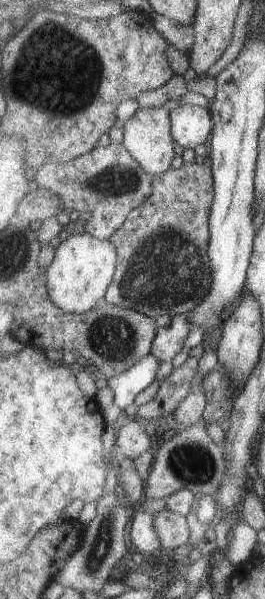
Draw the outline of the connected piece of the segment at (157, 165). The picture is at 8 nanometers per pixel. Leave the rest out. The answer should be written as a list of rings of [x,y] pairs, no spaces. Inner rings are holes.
[[[172,99],[160,108],[141,108],[125,121],[123,143],[152,177],[169,171],[171,161],[175,159],[175,141],[172,136],[172,119],[170,115],[172,109],[181,104],[181,101],[181,99]]]

